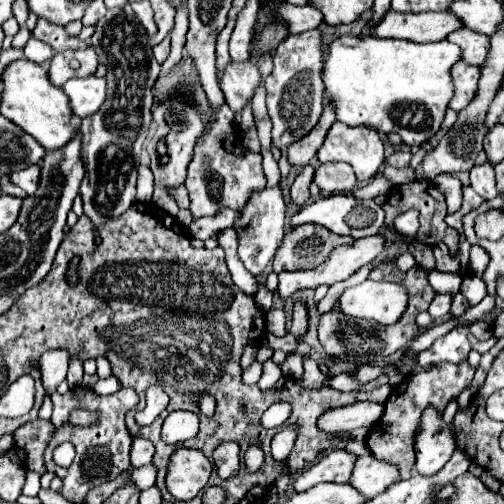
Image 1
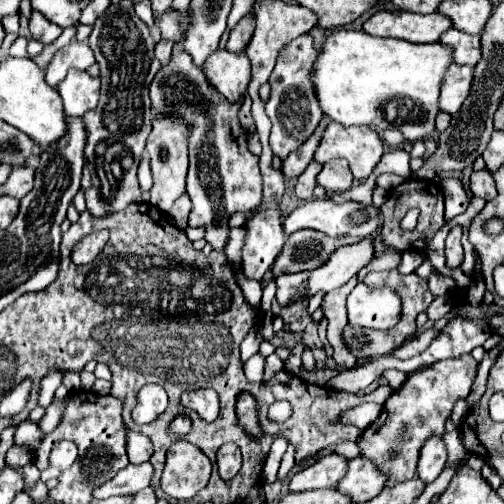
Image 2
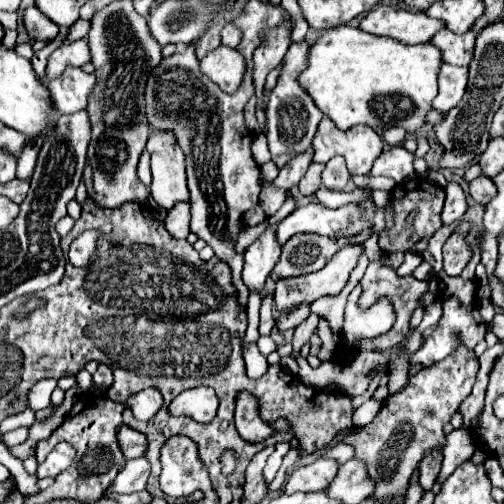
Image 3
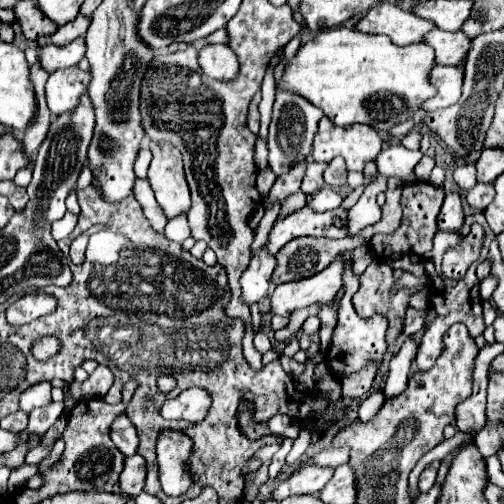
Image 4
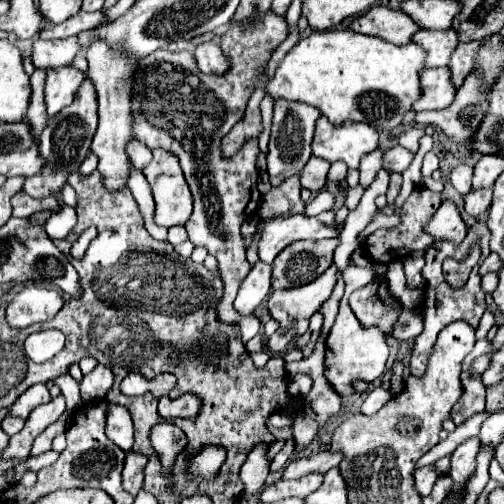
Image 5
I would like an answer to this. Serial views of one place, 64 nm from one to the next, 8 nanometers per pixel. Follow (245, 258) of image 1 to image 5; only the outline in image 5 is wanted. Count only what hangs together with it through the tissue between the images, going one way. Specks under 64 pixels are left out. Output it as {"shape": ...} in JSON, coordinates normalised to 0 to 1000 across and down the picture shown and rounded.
{"shape":[[[508,520],[496,536],[496,544],[488,548],[484,563],[472,575],[472,587],[464,595],[464,611],[468,619],[476,619],[480,627],[504,623],[508,611],[516,607],[516,599],[532,587],[536,579],[536,524],[524,520]]]}

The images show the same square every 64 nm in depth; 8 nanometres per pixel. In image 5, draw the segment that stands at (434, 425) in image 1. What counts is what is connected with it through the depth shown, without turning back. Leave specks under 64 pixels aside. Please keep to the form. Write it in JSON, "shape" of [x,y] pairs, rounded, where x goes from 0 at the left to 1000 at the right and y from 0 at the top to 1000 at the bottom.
{"shape":[[[829,929],[821,937],[821,948],[825,948],[825,972],[833,984],[849,984],[857,976],[857,964],[865,956],[865,937],[861,929]]]}

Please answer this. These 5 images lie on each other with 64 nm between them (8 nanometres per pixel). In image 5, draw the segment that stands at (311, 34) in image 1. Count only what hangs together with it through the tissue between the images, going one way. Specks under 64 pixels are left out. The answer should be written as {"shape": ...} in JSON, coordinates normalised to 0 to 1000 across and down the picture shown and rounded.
{"shape":[[[552,198],[544,206],[544,238],[540,238],[540,266],[536,266],[536,302],[532,302],[532,349],[536,365],[560,365],[567,353],[591,345],[615,313],[615,286],[623,266],[623,246],[635,234],[635,218],[595,206],[595,202],[567,202]]]}

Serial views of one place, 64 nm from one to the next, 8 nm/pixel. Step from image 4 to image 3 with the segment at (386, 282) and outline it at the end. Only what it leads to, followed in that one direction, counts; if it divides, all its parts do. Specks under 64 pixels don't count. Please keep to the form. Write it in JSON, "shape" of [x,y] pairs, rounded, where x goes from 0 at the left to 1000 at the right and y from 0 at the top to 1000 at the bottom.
{"shape":[[[734,520],[722,552],[714,556],[714,567],[718,567],[718,583],[714,583],[714,603],[726,611],[734,603],[742,603],[750,591],[774,591],[778,595],[778,607],[782,607],[782,619],[786,619],[786,639],[782,647],[774,651],[774,659],[758,663],[754,671],[746,675],[734,675],[734,679],[722,679],[722,690],[726,694],[770,694],[770,690],[782,690],[786,683],[798,679],[798,671],[806,671],[813,663],[813,627],[817,619],[833,607],[833,587],[849,575],[849,556],[825,556],[817,544],[813,548],[786,548],[786,536],[774,532],[774,528],[754,528],[754,520]]]}

